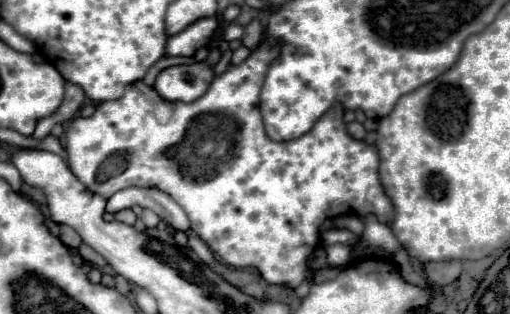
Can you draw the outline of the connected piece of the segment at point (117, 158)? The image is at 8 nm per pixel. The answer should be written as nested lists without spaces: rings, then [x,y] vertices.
[[[265,39],[241,65],[231,65],[223,75],[215,77],[211,81],[211,87],[195,101],[191,103],[167,103],[165,99],[159,97],[159,93],[153,87],[147,87],[143,81],[139,83],[131,83],[131,87],[127,87],[125,95],[121,99],[115,101],[107,101],[107,103],[99,103],[97,111],[91,117],[77,117],[69,123],[67,131],[65,131],[65,149],[67,149],[67,163],[71,167],[71,171],[75,173],[75,177],[91,191],[91,193],[99,193],[101,197],[109,199],[115,191],[125,189],[125,187],[157,187],[159,191],[171,195],[187,213],[189,221],[191,221],[191,229],[209,245],[209,249],[227,265],[231,267],[257,267],[261,277],[271,283],[271,285],[287,285],[291,289],[299,287],[309,271],[307,265],[307,257],[313,253],[313,249],[319,245],[319,225],[325,219],[333,219],[337,215],[345,215],[345,213],[355,213],[355,215],[367,215],[373,213],[379,217],[381,223],[387,223],[393,215],[391,209],[391,201],[385,195],[381,181],[379,181],[379,155],[377,149],[371,145],[365,145],[363,141],[351,139],[347,135],[345,123],[343,123],[343,107],[337,103],[331,111],[327,111],[311,131],[307,131],[305,135],[301,135],[299,139],[287,141],[287,143],[277,143],[271,141],[265,135],[265,127],[261,121],[261,111],[259,111],[259,91],[263,87],[267,69],[271,65],[271,61],[279,55],[279,47],[275,39]]]

